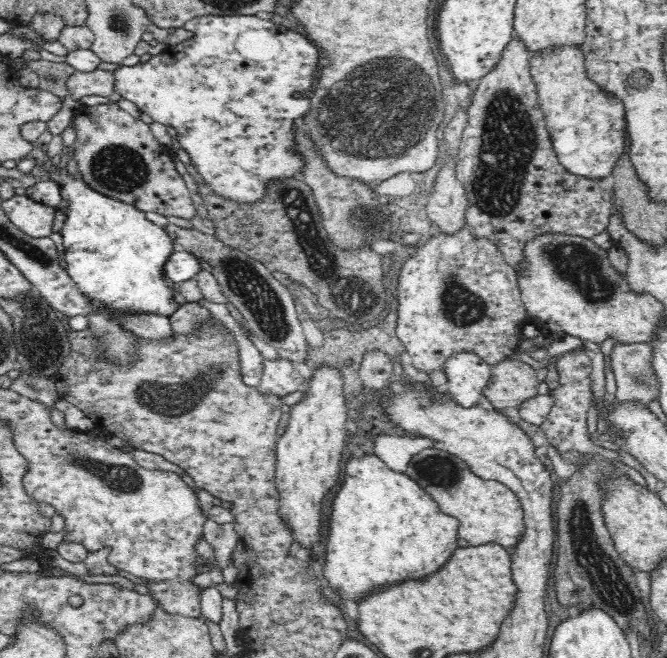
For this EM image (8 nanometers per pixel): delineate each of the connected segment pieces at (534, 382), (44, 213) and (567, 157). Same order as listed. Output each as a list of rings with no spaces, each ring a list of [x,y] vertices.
[[[510,356],[493,364],[491,370],[492,380],[490,380],[490,386],[484,388],[484,396],[486,397],[486,402],[494,408],[505,409],[512,407],[519,409],[524,404],[524,400],[530,400],[538,396],[537,388],[539,382],[536,377],[536,369],[532,368],[526,362],[514,360]]]
[[[25,194],[3,200],[2,209],[13,219],[16,227],[30,237],[39,239],[52,234],[52,226],[56,218],[54,207],[38,203]]]
[[[578,45],[550,47],[530,58],[531,75],[537,88],[539,107],[545,116],[551,143],[563,168],[589,179],[610,175],[625,149],[624,103],[601,90],[589,78],[585,56]]]

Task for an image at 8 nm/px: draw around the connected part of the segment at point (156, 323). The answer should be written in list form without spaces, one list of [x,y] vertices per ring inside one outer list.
[[[120,313],[117,321],[123,326],[144,339],[163,341],[173,337],[173,328],[168,317],[150,313]]]

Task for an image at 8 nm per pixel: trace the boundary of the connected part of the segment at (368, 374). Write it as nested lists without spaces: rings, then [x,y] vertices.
[[[378,349],[367,351],[359,366],[359,376],[365,390],[383,391],[391,385],[393,359],[390,355]]]

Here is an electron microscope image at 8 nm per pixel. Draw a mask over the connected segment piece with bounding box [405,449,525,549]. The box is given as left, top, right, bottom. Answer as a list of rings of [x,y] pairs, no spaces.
[[[435,449],[422,450],[412,457],[405,473],[438,503],[444,514],[459,521],[458,536],[471,547],[498,543],[510,549],[524,534],[524,509],[516,493],[501,482],[476,476],[457,456]]]

